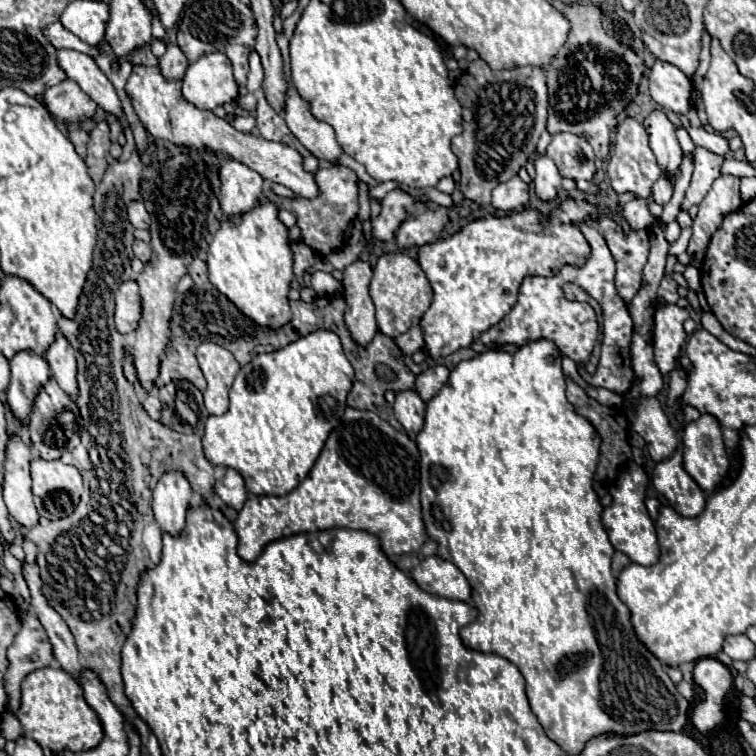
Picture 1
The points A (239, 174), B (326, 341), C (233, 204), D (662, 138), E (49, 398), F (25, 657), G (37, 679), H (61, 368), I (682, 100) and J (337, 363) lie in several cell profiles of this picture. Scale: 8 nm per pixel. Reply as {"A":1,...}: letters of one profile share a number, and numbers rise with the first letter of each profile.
{"A":1,"B":2,"C":1,"D":3,"E":4,"F":5,"G":6,"H":7,"I":8,"J":2}

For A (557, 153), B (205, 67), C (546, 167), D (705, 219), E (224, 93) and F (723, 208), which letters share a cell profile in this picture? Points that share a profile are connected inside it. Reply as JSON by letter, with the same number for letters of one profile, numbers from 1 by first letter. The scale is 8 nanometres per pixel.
{"A":1,"B":2,"C":3,"D":4,"E":2,"F":4}

